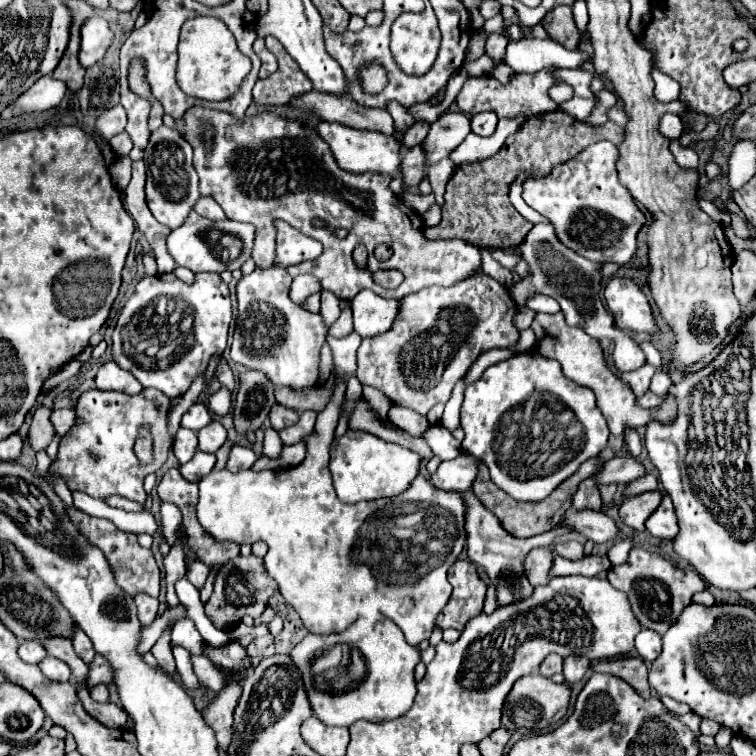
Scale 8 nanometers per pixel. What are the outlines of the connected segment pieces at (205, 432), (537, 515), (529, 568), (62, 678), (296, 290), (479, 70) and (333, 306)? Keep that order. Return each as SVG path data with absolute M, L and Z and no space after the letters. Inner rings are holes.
M212 422L198 432L198 450L216 452L226 442L226 428L220 422Z
M600 456L586 460L586 462L584 462L564 484L560 484L544 502L516 502L514 498L510 498L504 490L500 490L500 488L492 482L492 478L490 478L490 474L488 474L488 468L486 468L484 464L480 464L480 476L476 478L476 484L472 486L472 490L474 490L476 498L480 498L480 502L482 502L488 510L492 510L492 514L494 514L496 518L500 518L500 522L504 524L504 530L512 532L514 536L524 536L524 538L528 538L528 536L536 536L536 534L542 534L542 532L552 530L552 528L564 518L564 512L572 506L572 496L574 496L574 492L578 490L578 484L580 484L582 480L586 480L586 478L594 478L594 476L598 474L598 470L600 470L602 464L604 464L604 460L602 460Z
M536 548L528 554L528 560L524 560L524 568L528 572L528 580L532 580L534 586L544 586L550 582L552 560L554 560L554 554L546 548Z
M46 656L38 668L44 672L46 678L54 680L54 682L68 682L70 680L70 668L66 662L58 660L58 658L52 658L52 656Z
M302 274L302 276L296 276L292 286L290 286L290 298L300 304L304 302L304 298L308 298L310 294L314 294L314 291L321 291L322 287L316 278L312 274Z
M484 54L484 56L480 56L480 58L474 60L474 62L466 62L464 66L466 66L466 70L468 70L470 76L486 76L488 72L494 70L496 64L494 64L492 58L488 58L488 56Z
M322 290L322 308L320 308L320 314L322 314L322 318L324 318L324 322L328 326L340 314L340 300L336 296L332 296L332 292L328 292L328 290Z

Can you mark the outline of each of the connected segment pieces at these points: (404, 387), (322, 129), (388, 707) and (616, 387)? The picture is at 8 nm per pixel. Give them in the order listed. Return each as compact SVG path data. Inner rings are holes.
M482 270L460 280L450 288L424 288L416 294L404 296L404 308L390 332L372 340L362 340L358 348L358 370L356 376L362 384L380 388L394 404L412 408L418 414L428 414L434 404L446 404L454 384L466 374L470 364L486 350L492 348L514 348L518 344L518 330L514 326L514 314L518 312L516 302L510 298L506 286L486 276Z
M320 122L318 132L330 144L340 168L354 174L362 174L362 172L378 172L386 176L400 174L400 164L402 164L400 144L392 136L384 136L380 132L356 130L356 128L348 128L344 124L332 124L332 122Z
M366 612L362 614L356 624L352 624L348 630L340 634L308 634L292 652L292 662L300 668L302 676L314 684L314 688L306 688L310 704L314 708L314 714L326 724L326 726L350 726L356 720L372 720L372 722L384 722L394 720L402 716L414 702L416 696L416 682L414 682L414 668L420 662L420 650L418 646L410 646L404 640L404 634L392 620L382 616L380 612ZM336 644L348 644L360 650L362 660L366 664L364 678L348 688L348 690L332 690L316 686L316 676L312 674L314 660L330 650Z
M558 312L558 314L536 314L532 330L536 334L536 350L544 358L552 358L552 360L560 362L564 376L570 378L572 382L586 386L586 388L592 388L592 392L596 394L598 408L604 414L608 428L614 436L622 436L626 428L640 428L640 426L648 424L650 418L656 418L656 416L658 416L658 420L664 420L664 422L672 420L672 416L676 416L676 404L672 404L672 398L668 398L658 408L658 412L648 412L642 406L638 406L632 390L618 376L614 376L612 370L608 368L600 342L590 338L580 328L568 326L562 312Z

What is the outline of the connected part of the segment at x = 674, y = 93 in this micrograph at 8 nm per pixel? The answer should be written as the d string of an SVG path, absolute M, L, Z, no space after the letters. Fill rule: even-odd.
M652 58L652 76L656 78L656 98L660 98L662 102L672 102L678 98L678 92L680 92L678 84L670 76L658 70L656 58Z

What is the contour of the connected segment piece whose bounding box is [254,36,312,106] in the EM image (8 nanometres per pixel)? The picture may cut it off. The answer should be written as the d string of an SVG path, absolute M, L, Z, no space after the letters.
M266 36L266 48L278 58L278 70L272 76L256 82L254 102L284 106L312 90L310 78L300 70L296 60L292 60L292 56L274 36Z

